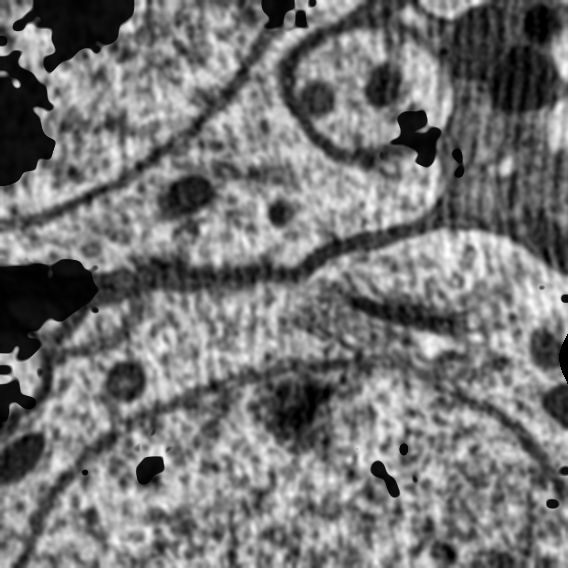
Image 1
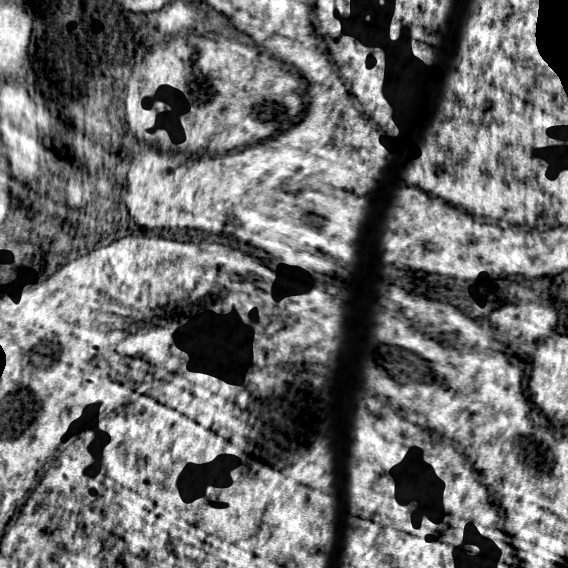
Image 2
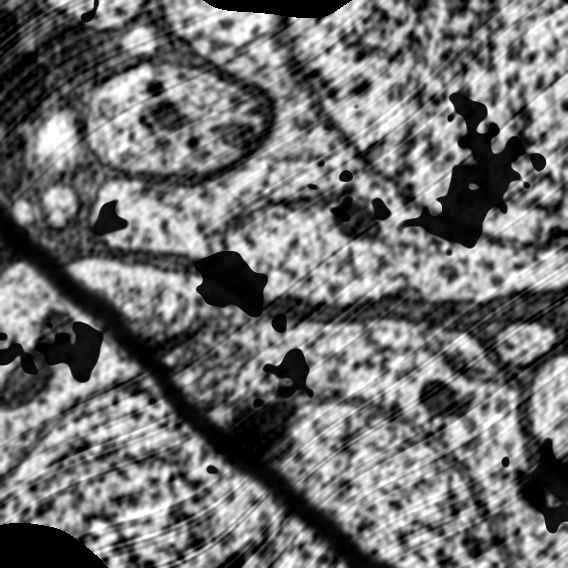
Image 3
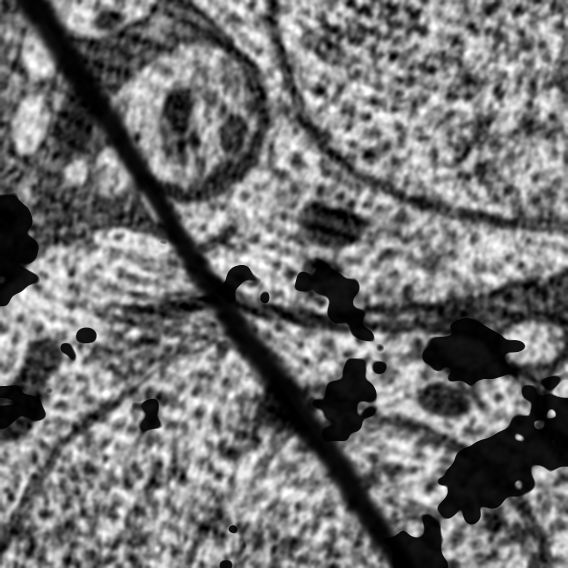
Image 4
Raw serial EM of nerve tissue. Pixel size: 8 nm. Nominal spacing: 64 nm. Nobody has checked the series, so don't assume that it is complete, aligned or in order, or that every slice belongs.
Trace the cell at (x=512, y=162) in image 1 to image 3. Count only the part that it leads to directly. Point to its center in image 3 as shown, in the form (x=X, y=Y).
(x=21, y=216)

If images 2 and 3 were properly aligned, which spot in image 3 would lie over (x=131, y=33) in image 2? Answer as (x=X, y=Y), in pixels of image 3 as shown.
(x=91, y=50)

